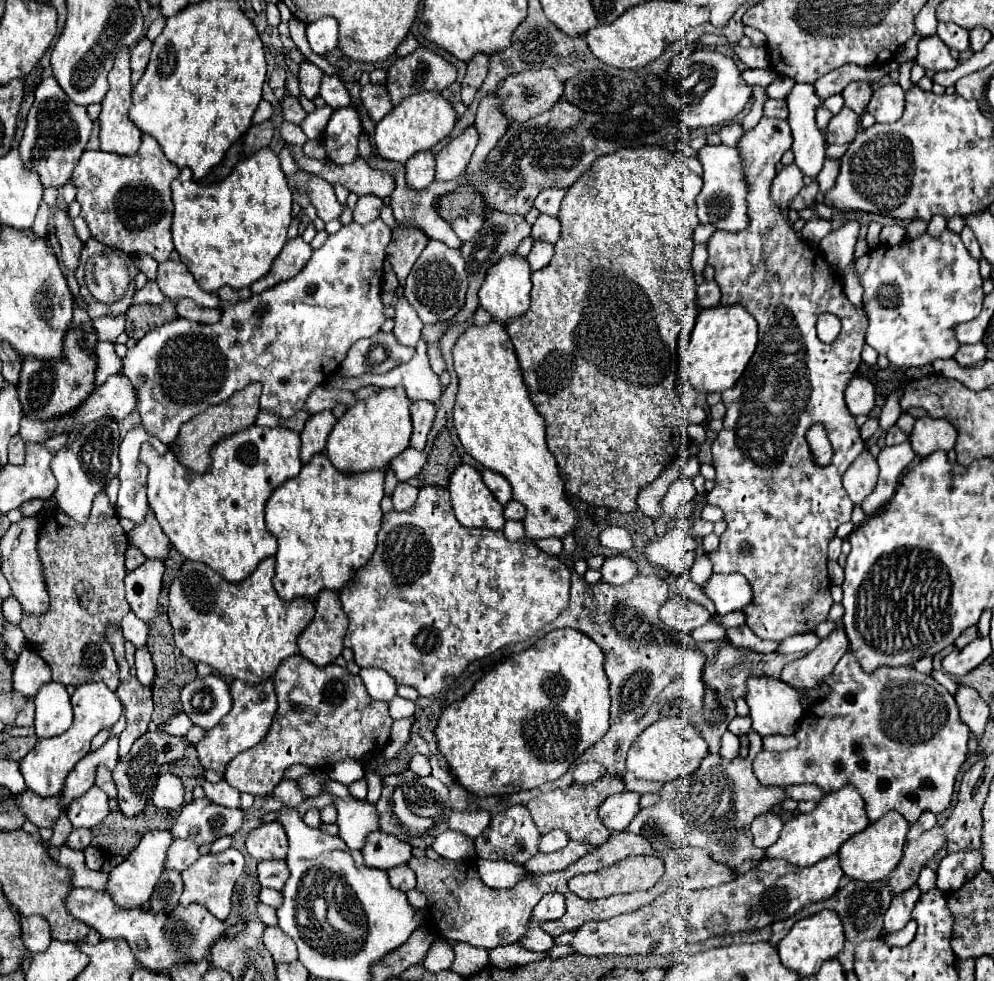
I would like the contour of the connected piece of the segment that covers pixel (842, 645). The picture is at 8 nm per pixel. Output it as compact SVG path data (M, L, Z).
M839 627L827 639L823 639L811 653L805 657L785 665L781 679L799 691L799 703L803 709L811 705L807 691L819 687L825 677L829 677L837 665L837 661L849 651L849 641L845 631Z

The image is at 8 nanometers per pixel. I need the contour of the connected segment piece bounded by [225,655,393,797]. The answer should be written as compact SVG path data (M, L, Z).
M293 655L279 665L277 673L273 675L273 685L275 685L275 695L277 695L279 707L273 717L269 733L265 735L265 739L259 745L237 755L227 765L227 771L225 771L225 781L231 787L239 789L241 793L245 791L255 797L267 795L269 789L273 789L283 779L285 769L295 763L323 769L323 767L331 767L335 761L339 761L343 757L359 761L369 751L375 753L387 745L389 735L391 735L391 725L393 725L393 719L389 717L387 703L373 701L367 695L361 677L351 675L345 667L339 667L335 663L327 665L327 667L317 667L301 655Z

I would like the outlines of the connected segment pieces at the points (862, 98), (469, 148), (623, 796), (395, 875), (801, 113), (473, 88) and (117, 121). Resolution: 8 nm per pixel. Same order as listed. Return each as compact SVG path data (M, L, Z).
M853 81L845 87L845 91L841 93L843 99L845 99L845 105L849 109L853 109L857 115L863 115L867 111L867 105L869 105L869 99L871 99L871 87L867 83L861 83L861 81Z
M469 127L435 155L435 179L453 181L465 173L469 157L477 145L477 131Z
M623 791L623 793L615 793L609 799L603 801L603 805L599 807L599 817L603 821L603 825L617 833L617 831L625 831L627 825L631 823L631 819L639 813L639 793L633 791Z
M397 865L397 867L389 869L387 875L389 875L389 881L395 889L405 891L405 893L415 889L415 873L407 865Z
M795 83L793 89L787 95L789 105L789 125L793 131L793 151L795 151L795 163L801 167L801 171L809 177L817 177L823 169L825 161L825 137L815 121L815 107L821 103L821 99L815 95L813 85L807 83Z
M477 53L477 57L473 57L469 63L467 63L467 75L463 79L463 91L461 91L461 97L463 97L463 103L469 105L477 93L477 89L481 87L481 83L485 81L487 77L487 69L489 69L489 57L485 57L483 53Z
M123 49L117 53L117 61L113 69L109 71L109 91L105 99L101 101L101 115L99 115L99 141L101 141L101 151L107 153L117 153L117 155L135 155L141 143L141 131L129 121L127 113L131 107L131 67L129 67L129 49Z

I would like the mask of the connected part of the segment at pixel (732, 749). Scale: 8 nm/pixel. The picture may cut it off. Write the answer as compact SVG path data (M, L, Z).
M727 731L723 737L721 737L721 755L725 759L733 759L739 755L739 737L733 735L731 731Z

